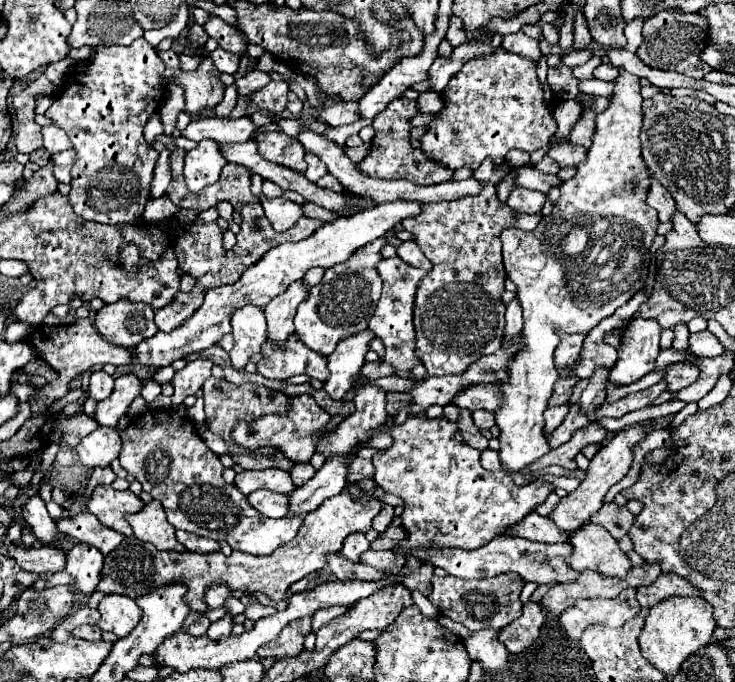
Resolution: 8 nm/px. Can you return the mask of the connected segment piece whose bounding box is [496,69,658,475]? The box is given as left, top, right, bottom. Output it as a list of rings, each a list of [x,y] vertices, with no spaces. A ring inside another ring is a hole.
[[[624,69],[614,79],[614,91],[610,95],[608,107],[596,115],[596,129],[592,135],[592,145],[586,151],[586,161],[580,163],[576,175],[560,185],[560,199],[548,217],[542,217],[534,231],[524,229],[504,229],[502,255],[506,275],[516,283],[516,293],[524,309],[524,349],[510,361],[508,385],[498,385],[502,391],[502,405],[496,411],[496,425],[500,427],[500,461],[502,469],[510,473],[520,473],[536,459],[550,451],[544,437],[542,413],[548,407],[554,383],[558,379],[558,369],[554,365],[554,349],[560,343],[556,331],[564,333],[588,333],[602,319],[610,317],[620,305],[624,305],[636,291],[646,285],[648,265],[650,265],[650,245],[656,237],[658,215],[656,209],[646,205],[648,193],[648,167],[640,155],[640,131],[642,131],[642,95],[640,79]]]

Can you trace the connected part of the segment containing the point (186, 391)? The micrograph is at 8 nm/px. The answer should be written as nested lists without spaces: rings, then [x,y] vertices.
[[[194,359],[188,361],[184,369],[176,371],[172,379],[172,409],[178,409],[188,395],[196,395],[196,391],[202,389],[204,381],[212,375],[212,365],[214,363],[210,359]]]

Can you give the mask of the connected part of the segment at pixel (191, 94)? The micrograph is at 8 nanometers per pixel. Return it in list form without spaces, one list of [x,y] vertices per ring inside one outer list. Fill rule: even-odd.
[[[206,55],[194,71],[178,71],[174,83],[184,87],[188,115],[198,113],[200,109],[216,107],[224,97],[224,83],[220,81],[220,71],[214,67],[212,59]]]

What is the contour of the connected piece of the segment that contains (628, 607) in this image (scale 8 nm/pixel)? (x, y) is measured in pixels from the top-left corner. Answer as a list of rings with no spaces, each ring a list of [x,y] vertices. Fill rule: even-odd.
[[[624,589],[614,599],[580,599],[560,615],[564,635],[572,641],[578,641],[582,637],[582,631],[594,623],[622,627],[626,621],[634,619],[640,613],[640,603],[634,595],[636,589]]]

